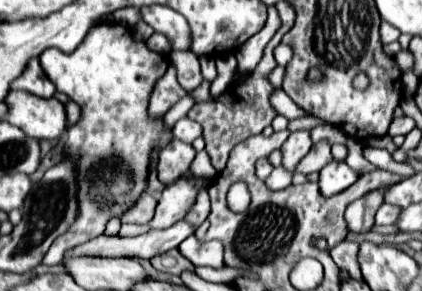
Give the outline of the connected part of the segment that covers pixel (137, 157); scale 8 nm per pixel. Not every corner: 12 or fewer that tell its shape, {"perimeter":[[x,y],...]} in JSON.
{"perimeter":[[104,22],[40,64],[82,108],[80,216],[46,252],[100,236],[144,192],[152,148],[146,110],[168,56]]}

